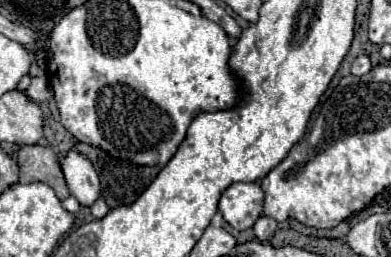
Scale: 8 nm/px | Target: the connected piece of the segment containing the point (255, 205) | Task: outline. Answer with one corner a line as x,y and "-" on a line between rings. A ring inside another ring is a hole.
236,182
220,196
218,210
236,230
252,228
262,214
264,192
256,182

